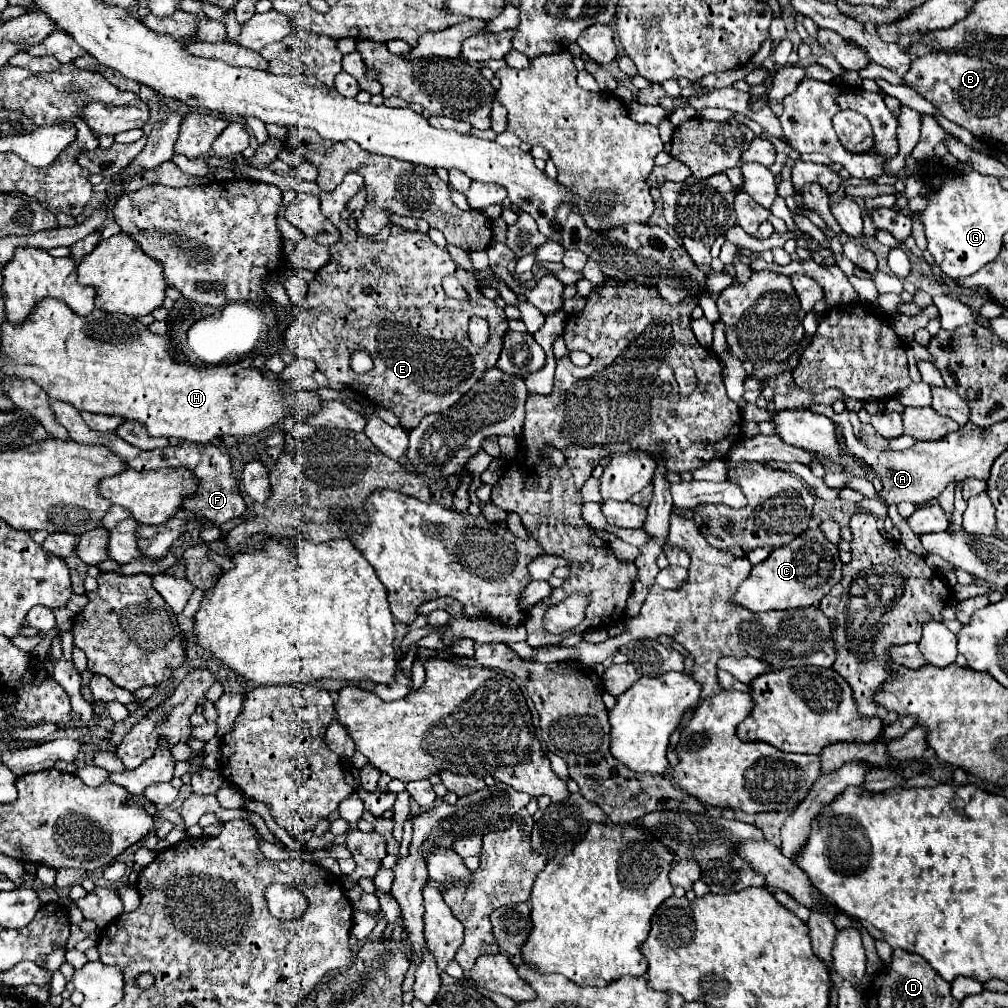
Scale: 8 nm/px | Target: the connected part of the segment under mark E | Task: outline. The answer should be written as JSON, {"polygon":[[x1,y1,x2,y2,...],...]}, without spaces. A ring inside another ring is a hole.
{"polygon":[[210,156,206,162,210,166,234,168,244,178,270,182,270,184,278,186,282,192,294,190,298,194,310,192,310,194,318,196,322,202,324,216,340,230,338,244,334,244,334,248,330,248,332,260,322,270,316,272,316,280,310,282,310,286,308,286,308,298,304,300,300,318,285,332,285,344,296,358,312,360,316,364,316,370,326,374,326,378,330,382,344,384,344,386,352,388,354,392,358,392,360,396,366,396,368,400,372,400,376,406,392,410,406,430,416,428,420,424,420,420,428,414,446,412,482,378,482,374,486,370,494,368,498,354,502,350,502,336,508,330,508,318,506,318,504,310,496,306,494,300,486,298,480,292,478,280,474,278,474,274,470,270,464,270,462,266,458,266,446,250,442,250,430,240,428,234,408,231,399,225,393,225,388,240,374,244,366,236,358,236,358,232,350,230,348,222,340,218,348,200,354,196,354,192,358,192,362,188,362,184,364,184,362,176,350,172,344,176,344,182,336,190,322,192,316,182,304,182,304,180,298,180,292,176,280,176,266,168,256,168,256,166,240,168,238,164,220,160,216,156],[444,274,456,274,456,278,460,280,460,284,464,286,464,290,470,296,468,302,458,302,444,294,444,290,440,286],[366,286,370,286,374,290,370,296,364,296],[470,316,480,316,490,322,490,340,486,346,476,346,468,340],[354,348,368,352,374,362,374,368,370,372,356,374,356,378,352,378,354,372,348,364,348,358,354,352]]}

